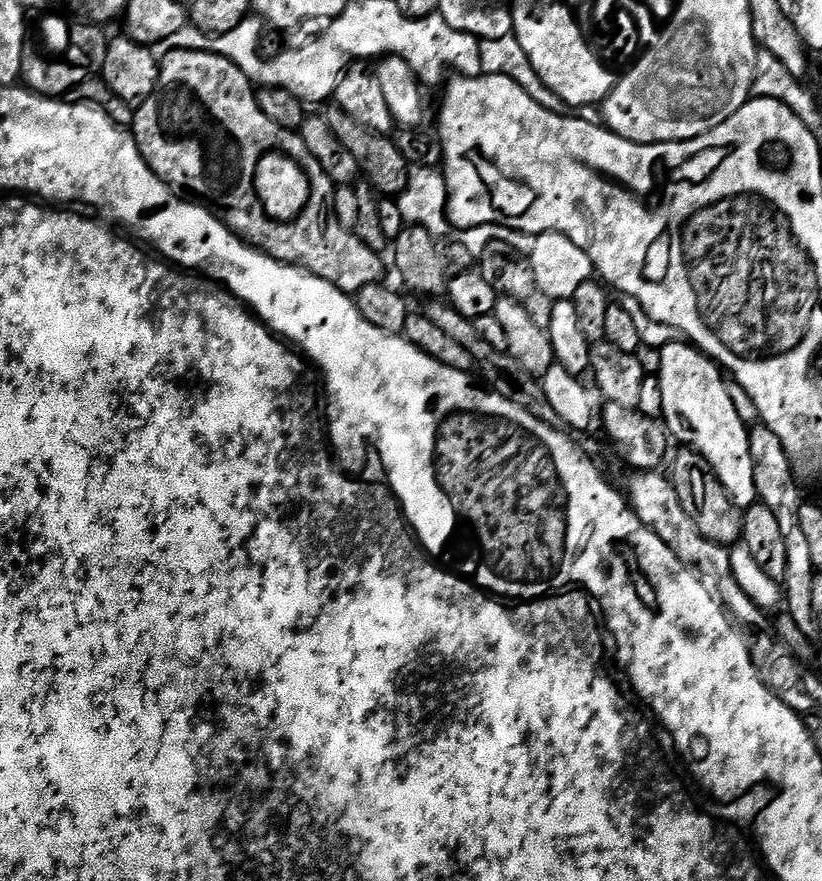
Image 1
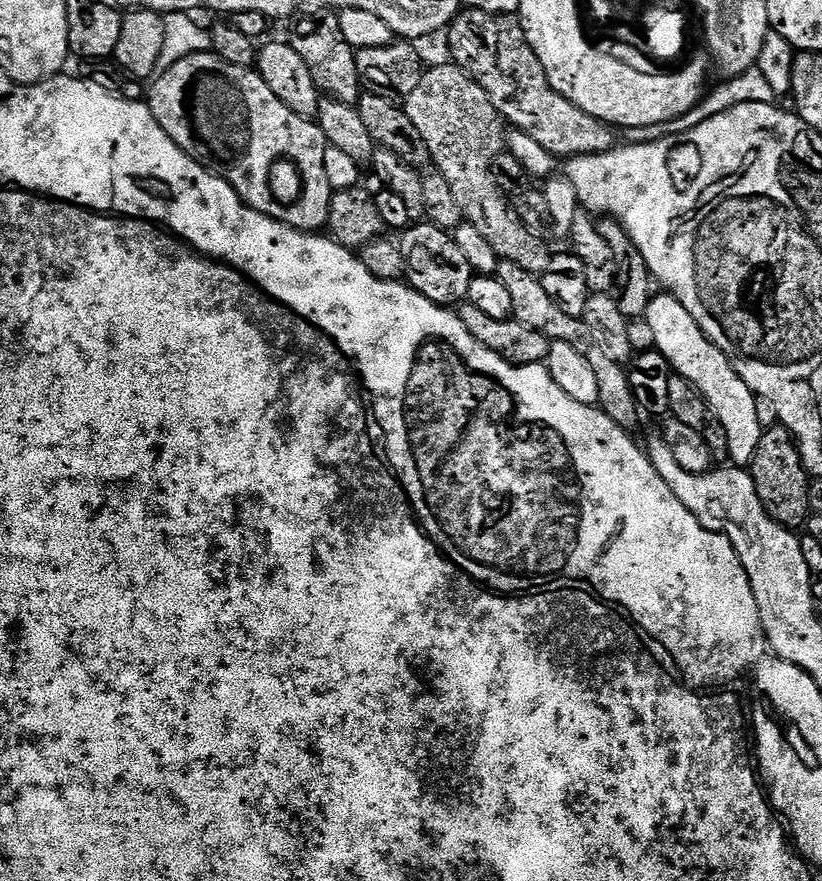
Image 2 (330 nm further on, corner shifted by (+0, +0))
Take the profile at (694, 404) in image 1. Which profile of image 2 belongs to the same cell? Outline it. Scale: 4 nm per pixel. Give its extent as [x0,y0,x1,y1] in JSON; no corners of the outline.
[646,294,765,466]

